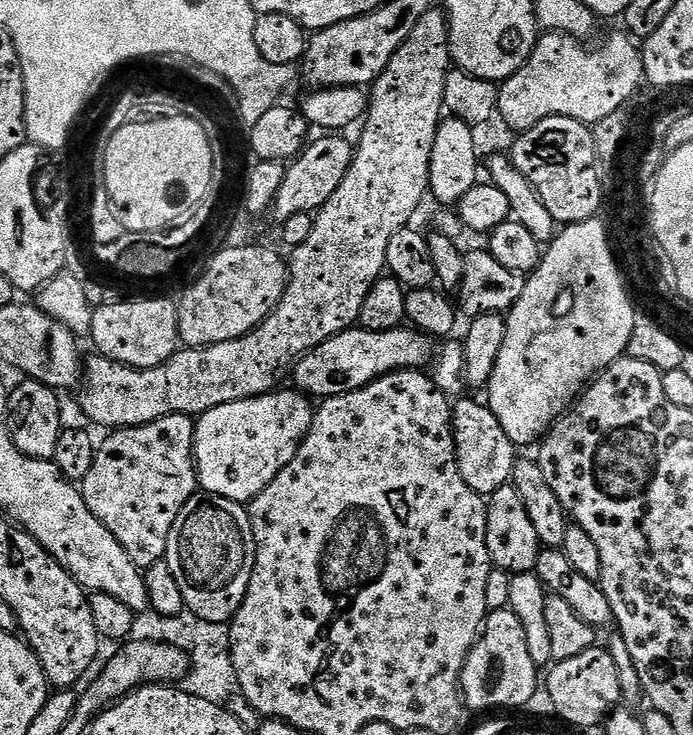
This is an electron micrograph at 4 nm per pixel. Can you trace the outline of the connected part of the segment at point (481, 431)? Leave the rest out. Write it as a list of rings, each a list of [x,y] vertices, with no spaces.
[[[472,400],[457,403],[454,408],[456,450],[460,458],[460,472],[475,492],[487,498],[509,483],[508,475],[516,464],[513,437],[501,434],[499,420],[491,407],[479,408]]]

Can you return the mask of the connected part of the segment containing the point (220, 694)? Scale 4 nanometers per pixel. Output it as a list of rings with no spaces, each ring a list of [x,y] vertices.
[[[149,608],[136,615],[131,639],[136,641],[154,641],[182,649],[191,660],[191,668],[186,681],[181,683],[184,692],[194,694],[215,704],[229,703],[229,699],[240,692],[237,670],[231,663],[231,627],[228,624],[206,622],[198,619],[187,608],[174,616],[164,616]]]

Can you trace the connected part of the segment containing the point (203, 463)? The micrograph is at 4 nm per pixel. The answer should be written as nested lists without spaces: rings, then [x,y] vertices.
[[[299,390],[280,391],[214,406],[199,417],[194,455],[199,487],[205,488],[209,497],[221,496],[247,505],[296,457],[297,448],[312,430],[314,404]]]

